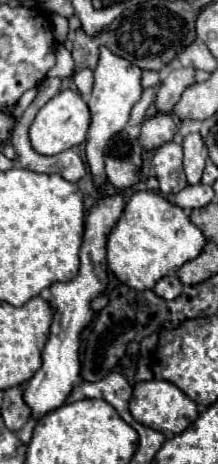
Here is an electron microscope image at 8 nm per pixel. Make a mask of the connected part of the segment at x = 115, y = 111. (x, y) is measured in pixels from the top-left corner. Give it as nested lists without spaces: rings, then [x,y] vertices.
[[[102,45],[100,59],[94,69],[94,89],[92,89],[92,95],[88,97],[88,109],[90,109],[92,119],[90,119],[88,143],[86,143],[86,159],[88,159],[88,165],[90,165],[96,185],[102,185],[106,179],[104,147],[114,133],[118,133],[126,127],[128,117],[130,117],[130,109],[136,105],[140,95],[142,95],[142,69],[136,63],[114,55],[108,47]]]

